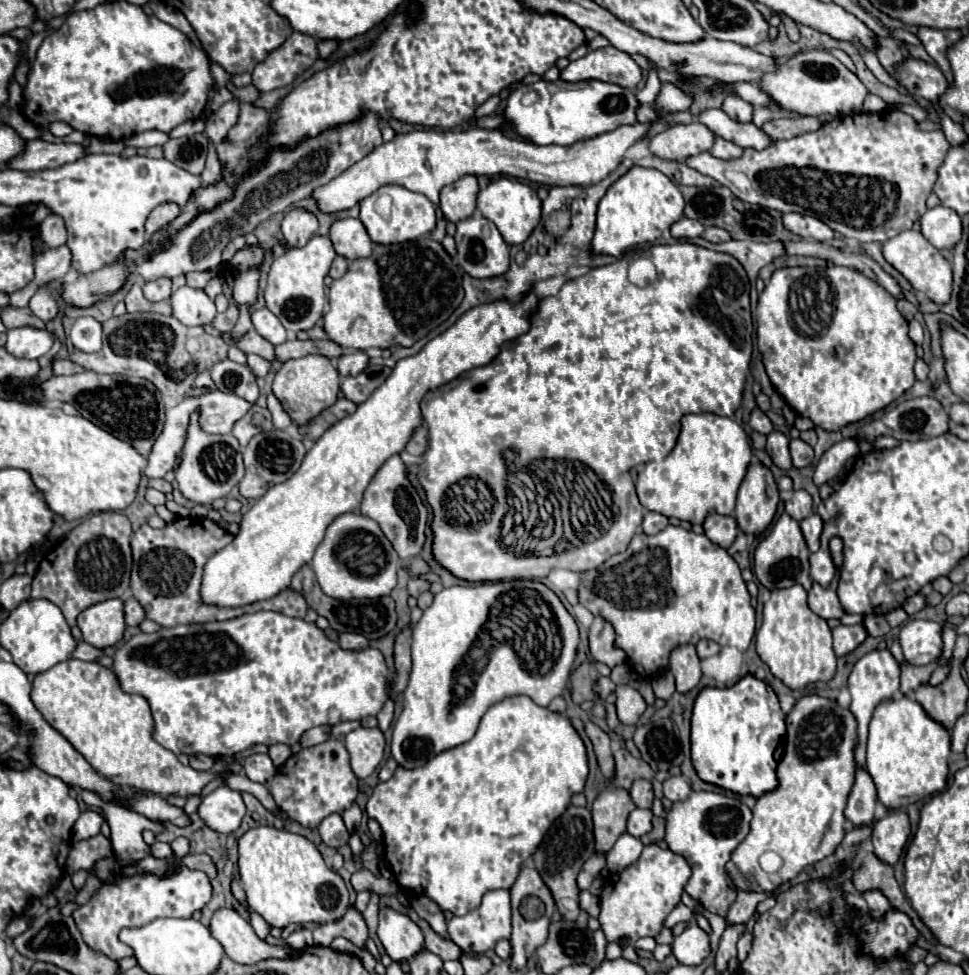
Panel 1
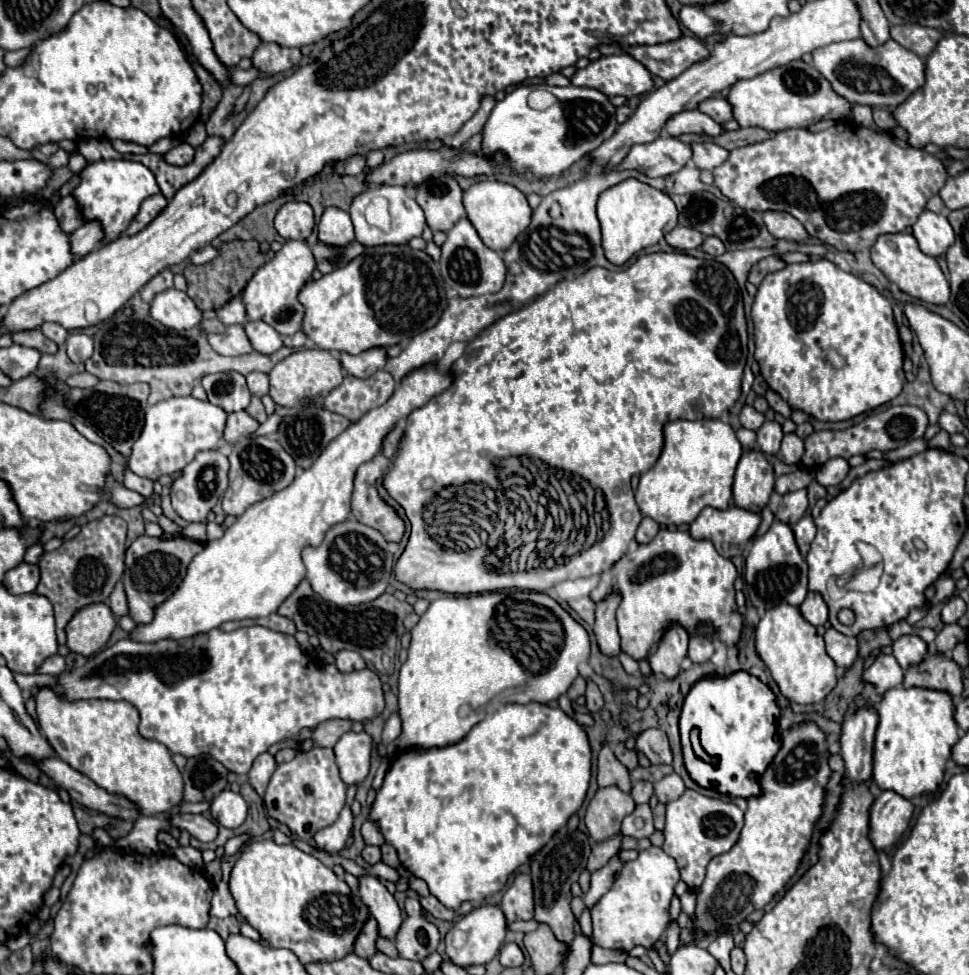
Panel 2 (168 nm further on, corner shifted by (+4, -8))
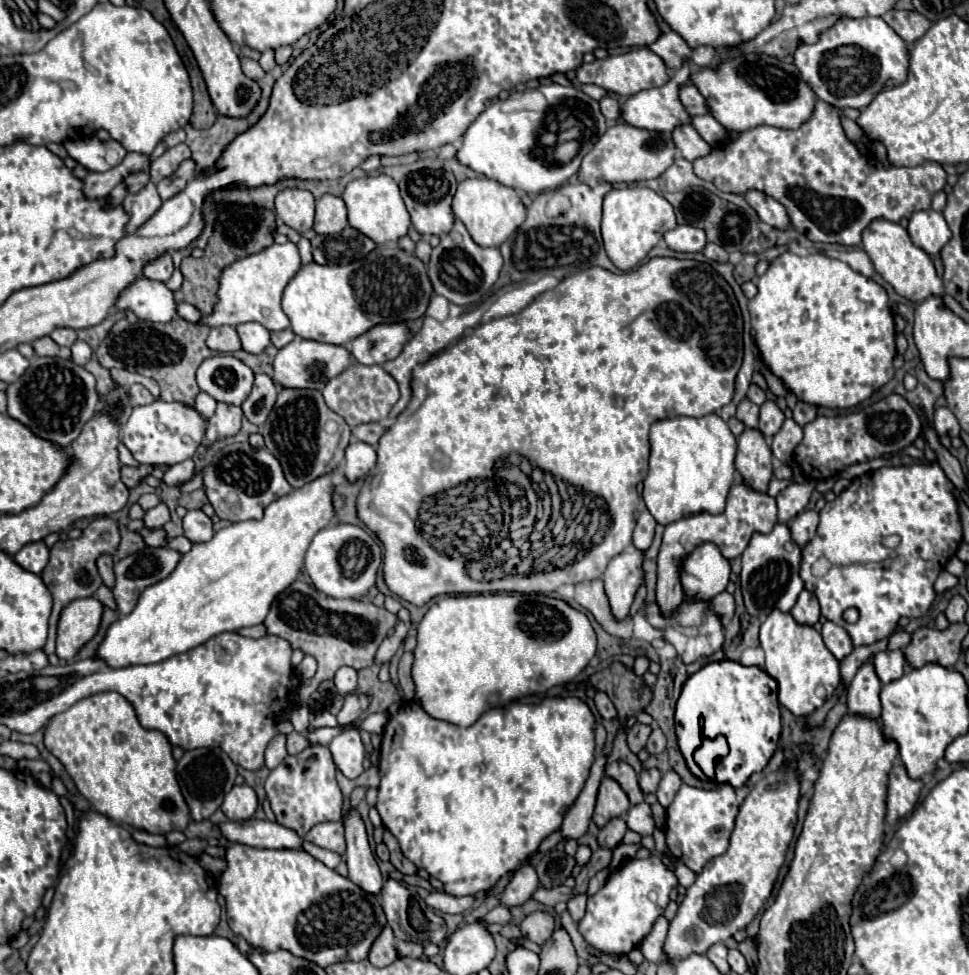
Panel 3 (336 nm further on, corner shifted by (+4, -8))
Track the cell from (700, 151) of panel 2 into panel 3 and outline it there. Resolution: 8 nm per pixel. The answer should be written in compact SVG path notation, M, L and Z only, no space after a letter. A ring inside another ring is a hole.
M684 125L684 127L676 127L674 129L674 143L680 149L680 153L684 155L684 159L688 161L696 161L698 157L706 157L712 153L712 145L708 145L694 127Z

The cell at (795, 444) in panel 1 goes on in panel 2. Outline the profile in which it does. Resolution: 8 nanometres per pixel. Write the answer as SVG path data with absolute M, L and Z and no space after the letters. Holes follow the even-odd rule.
M786 433L780 445L780 451L776 455L784 463L800 463L804 455L804 441L796 433Z

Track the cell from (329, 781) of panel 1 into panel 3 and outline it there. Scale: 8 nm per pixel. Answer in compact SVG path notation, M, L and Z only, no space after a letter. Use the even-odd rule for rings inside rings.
M310 745L300 755L286 757L266 779L266 795L276 815L276 823L296 831L300 837L322 821L342 821L342 793L336 781L336 765L330 749Z

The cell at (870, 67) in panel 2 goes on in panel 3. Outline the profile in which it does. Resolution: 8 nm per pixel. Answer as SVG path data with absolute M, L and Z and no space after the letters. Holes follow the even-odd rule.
M880 17L844 19L828 29L818 43L798 45L794 63L812 83L818 99L836 109L864 109L884 89L892 89L908 77L908 47Z

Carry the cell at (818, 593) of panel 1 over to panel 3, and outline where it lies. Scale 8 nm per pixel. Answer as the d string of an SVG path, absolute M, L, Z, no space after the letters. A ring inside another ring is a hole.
M802 591L796 605L792 607L792 617L798 621L798 623L804 623L804 625L814 625L818 619L820 619L820 603L818 599L810 593L810 591Z

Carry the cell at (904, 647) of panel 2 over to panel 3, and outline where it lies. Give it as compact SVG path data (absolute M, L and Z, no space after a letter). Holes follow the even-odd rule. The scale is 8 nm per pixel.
M898 629L898 631L894 631L894 633L890 635L890 639L888 639L888 649L892 649L892 651L896 651L896 649L904 649L904 647L908 647L910 639L912 639L910 633Z

